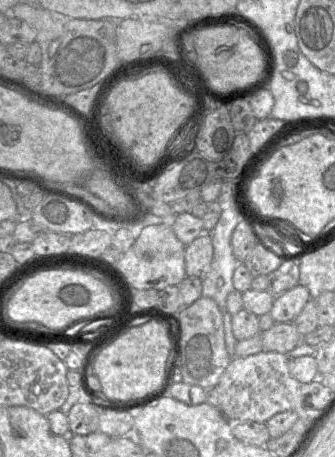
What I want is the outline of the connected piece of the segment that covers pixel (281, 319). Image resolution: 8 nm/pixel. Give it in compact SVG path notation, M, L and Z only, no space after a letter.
M297 285L279 297L275 297L270 315L275 323L291 323L311 300L307 288Z

